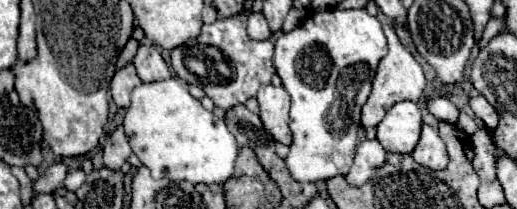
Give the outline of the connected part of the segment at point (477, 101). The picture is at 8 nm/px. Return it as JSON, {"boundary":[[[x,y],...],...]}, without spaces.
{"boundary":[[[479,94],[479,96],[473,96],[469,104],[471,104],[471,110],[475,112],[475,116],[477,116],[477,118],[481,118],[481,120],[485,122],[485,126],[487,126],[487,128],[491,128],[491,130],[493,130],[493,128],[497,126],[499,116],[497,116],[495,108],[493,108],[493,106],[491,106],[491,104],[481,96],[481,94]]]}

